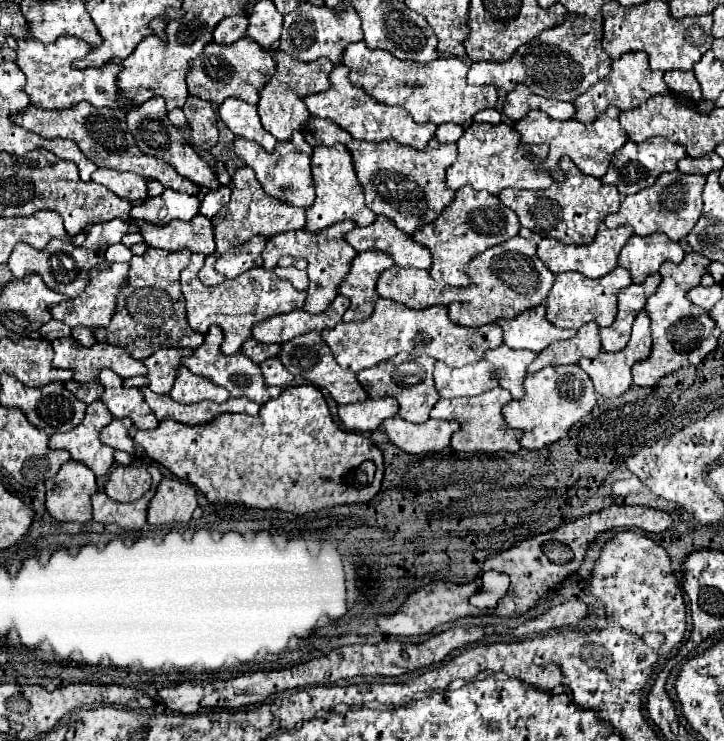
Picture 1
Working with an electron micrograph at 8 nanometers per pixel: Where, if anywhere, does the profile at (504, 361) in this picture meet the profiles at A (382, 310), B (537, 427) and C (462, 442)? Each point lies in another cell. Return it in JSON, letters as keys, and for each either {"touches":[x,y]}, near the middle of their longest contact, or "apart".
{"A":{"touches":[490,348]},"B":{"touches":[523,389]},"C":{"touches":[506,390]}}

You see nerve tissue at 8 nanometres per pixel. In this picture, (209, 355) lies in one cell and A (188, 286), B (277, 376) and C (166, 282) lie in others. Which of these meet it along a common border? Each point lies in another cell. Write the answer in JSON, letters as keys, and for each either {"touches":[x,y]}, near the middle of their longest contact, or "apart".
{"A":{"touches":[222,341]},"B":{"touches":[262,374]},"C":{"touches":[201,344]}}

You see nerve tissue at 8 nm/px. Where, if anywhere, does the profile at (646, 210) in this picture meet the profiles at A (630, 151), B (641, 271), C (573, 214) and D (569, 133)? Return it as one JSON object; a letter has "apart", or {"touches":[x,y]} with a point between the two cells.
{"A":{"touches":[650,185]},"B":{"touches":[657,232]},"C":{"touches":[613,212]},"D":"apart"}

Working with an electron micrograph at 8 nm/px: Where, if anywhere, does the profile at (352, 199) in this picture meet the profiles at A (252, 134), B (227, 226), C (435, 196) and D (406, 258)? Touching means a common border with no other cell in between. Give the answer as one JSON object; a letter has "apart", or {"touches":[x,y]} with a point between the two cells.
{"A":"apart","B":{"touches":[305,218]},"C":{"touches":[354,172]},"D":{"touches":[368,225]}}

